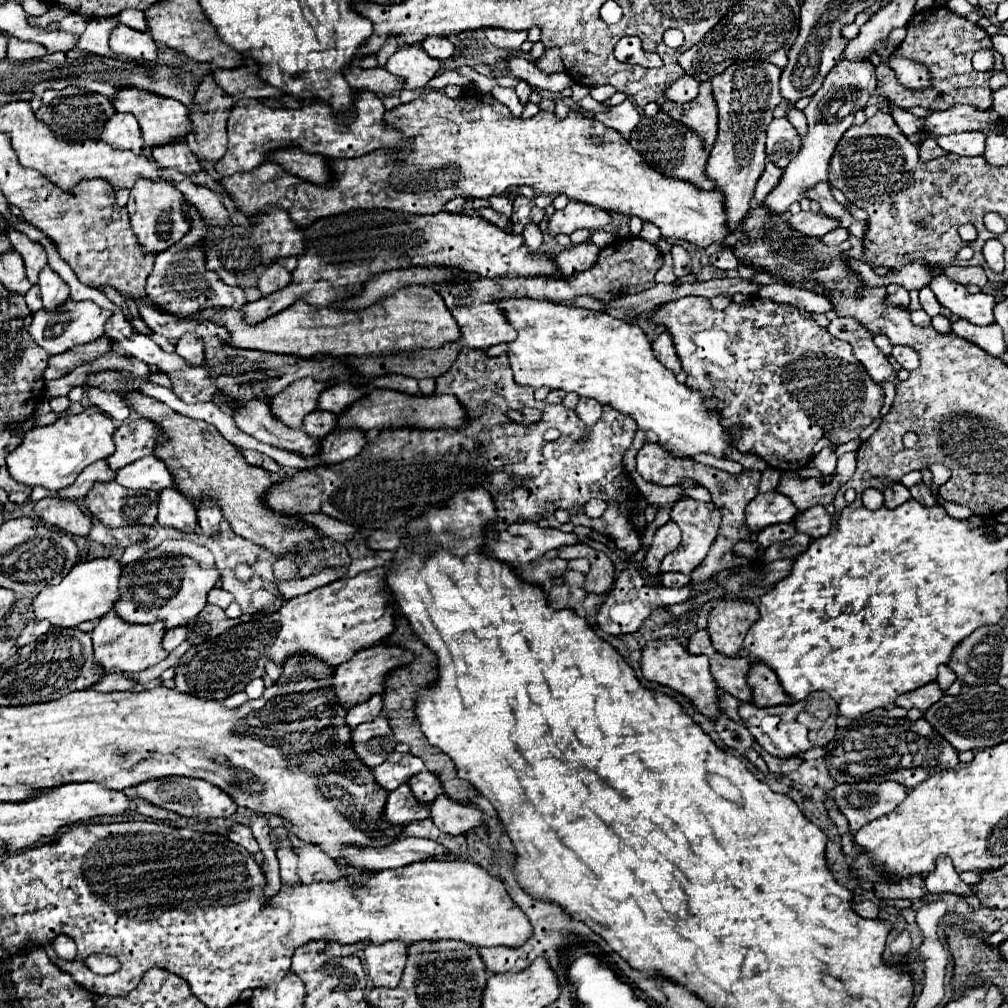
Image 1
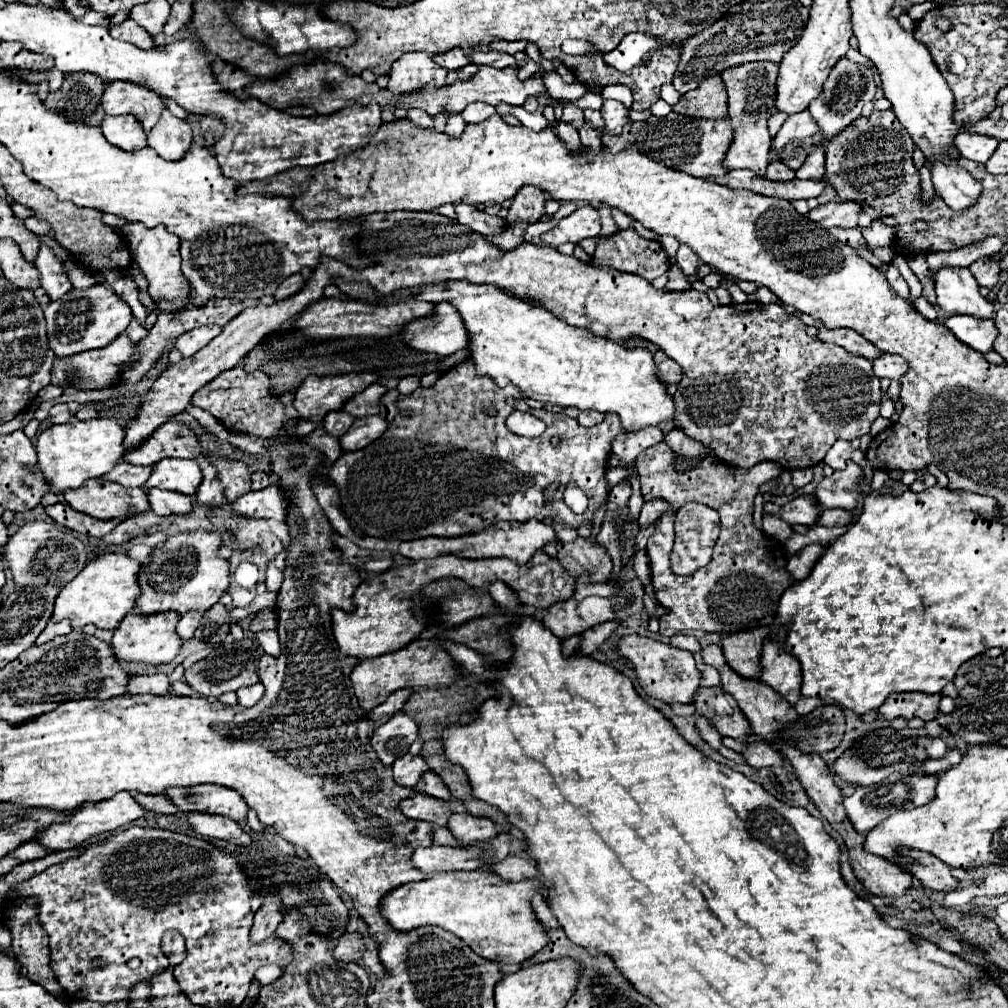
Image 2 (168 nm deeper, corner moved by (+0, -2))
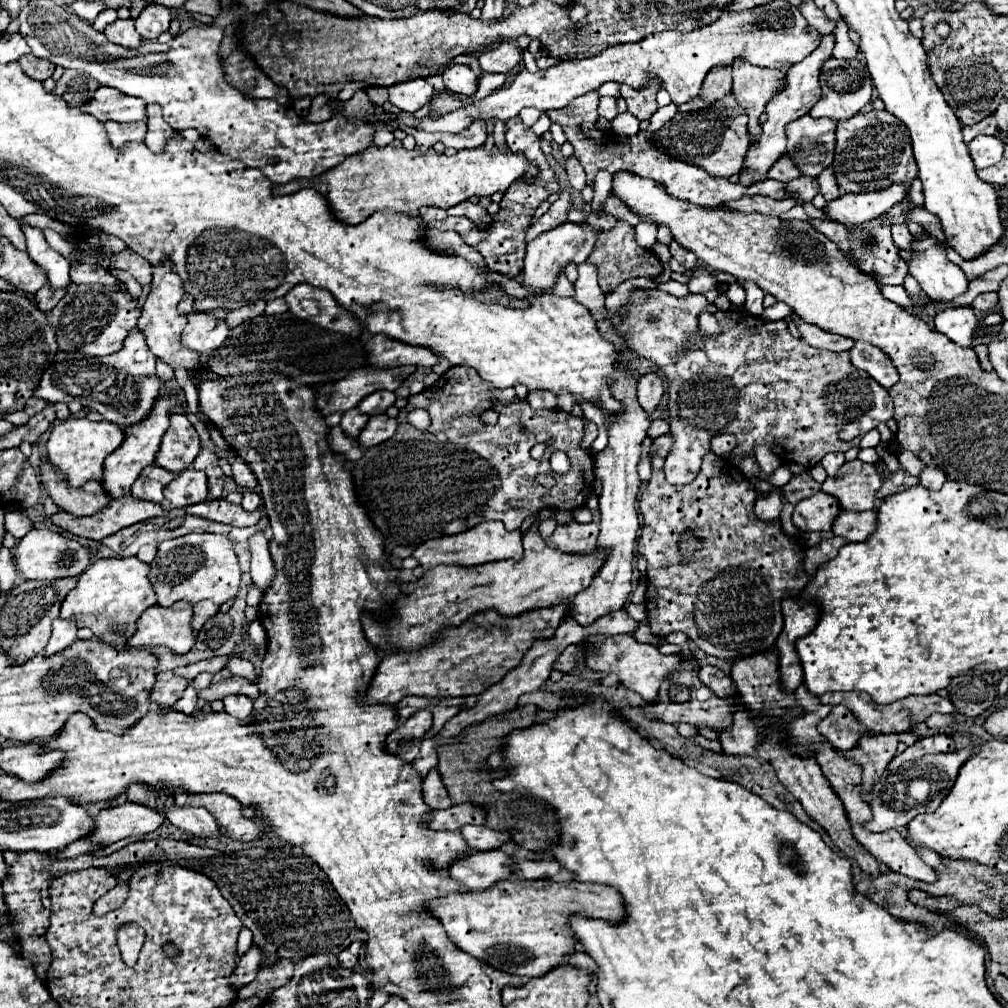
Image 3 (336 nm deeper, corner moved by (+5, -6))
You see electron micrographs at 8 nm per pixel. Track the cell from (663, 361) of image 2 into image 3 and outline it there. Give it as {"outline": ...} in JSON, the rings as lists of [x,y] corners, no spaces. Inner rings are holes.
{"outline":[[[644,374],[638,380],[638,392],[642,392],[642,408],[646,414],[652,414],[664,396],[664,382],[658,374]]]}

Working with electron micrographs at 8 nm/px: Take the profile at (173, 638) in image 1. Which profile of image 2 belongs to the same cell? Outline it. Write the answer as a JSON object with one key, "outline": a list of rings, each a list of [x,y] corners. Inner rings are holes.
{"outline":[[[195,610],[183,614],[183,616],[179,618],[179,622],[177,622],[177,636],[179,636],[181,640],[189,640],[189,638],[193,636],[193,632],[195,632],[201,616],[203,616],[203,614],[197,614]]]}

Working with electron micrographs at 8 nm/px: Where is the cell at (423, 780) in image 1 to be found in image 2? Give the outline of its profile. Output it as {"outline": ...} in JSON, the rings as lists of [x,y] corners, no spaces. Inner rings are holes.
{"outline":[[[431,770],[421,776],[421,780],[417,782],[415,790],[423,792],[423,794],[429,794],[429,796],[435,796],[435,798],[441,798],[441,800],[449,800],[451,798],[451,794],[449,794],[447,786],[443,784],[443,780]]]}

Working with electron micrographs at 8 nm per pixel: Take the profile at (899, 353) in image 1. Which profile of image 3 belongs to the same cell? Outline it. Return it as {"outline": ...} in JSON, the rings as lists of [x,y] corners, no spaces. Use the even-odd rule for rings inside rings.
{"outline":[[[856,342],[854,344],[854,348],[850,350],[850,362],[858,370],[868,372],[884,388],[892,388],[898,382],[898,372],[892,366],[892,360],[868,342]]]}

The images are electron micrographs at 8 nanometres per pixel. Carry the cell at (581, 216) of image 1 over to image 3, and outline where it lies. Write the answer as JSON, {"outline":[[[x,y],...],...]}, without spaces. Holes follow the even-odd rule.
{"outline":[[[566,222],[566,224],[562,224],[554,230],[548,230],[548,232],[540,234],[538,238],[528,242],[528,252],[526,252],[526,258],[524,258],[522,284],[526,288],[536,288],[536,290],[550,292],[556,286],[558,276],[564,272],[564,268],[570,262],[582,264],[590,256],[592,248],[594,248],[594,242],[596,242],[596,232],[592,232],[588,226],[572,224],[572,222]]]}

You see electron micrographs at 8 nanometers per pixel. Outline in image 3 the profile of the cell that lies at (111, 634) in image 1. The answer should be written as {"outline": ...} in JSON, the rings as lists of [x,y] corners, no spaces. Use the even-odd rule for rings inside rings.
{"outline":[[[176,602],[174,606],[152,606],[144,610],[140,618],[140,632],[128,642],[130,648],[154,648],[168,646],[176,654],[186,654],[194,642],[192,616],[194,606],[188,602]]]}

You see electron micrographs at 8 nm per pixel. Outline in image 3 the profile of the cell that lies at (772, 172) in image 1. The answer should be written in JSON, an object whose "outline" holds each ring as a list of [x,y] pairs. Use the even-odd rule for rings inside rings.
{"outline":[[[782,156],[776,166],[772,166],[772,172],[768,172],[770,178],[780,180],[780,182],[790,182],[800,176],[800,170],[794,166],[794,162],[788,156]]]}

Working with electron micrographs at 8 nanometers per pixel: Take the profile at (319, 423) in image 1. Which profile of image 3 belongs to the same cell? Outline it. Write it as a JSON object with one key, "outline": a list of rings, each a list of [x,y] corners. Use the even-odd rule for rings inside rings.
{"outline":[[[352,408],[352,410],[344,412],[340,426],[344,428],[344,432],[346,432],[348,436],[358,438],[358,434],[360,434],[360,432],[362,432],[362,428],[368,424],[368,420],[370,420],[370,416],[368,416],[368,414],[360,412],[358,408]]]}

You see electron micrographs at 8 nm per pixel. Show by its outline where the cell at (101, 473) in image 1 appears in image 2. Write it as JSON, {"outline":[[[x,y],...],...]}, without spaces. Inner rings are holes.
{"outline":[[[119,462],[109,474],[101,476],[103,480],[115,480],[121,486],[143,486],[145,478],[149,476],[151,468],[143,468],[143,466],[133,466],[127,462]]]}

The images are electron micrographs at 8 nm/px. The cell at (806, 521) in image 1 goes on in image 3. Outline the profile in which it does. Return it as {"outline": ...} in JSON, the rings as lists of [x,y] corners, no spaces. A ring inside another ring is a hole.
{"outline":[[[876,510],[868,512],[840,512],[832,532],[848,542],[864,542],[876,530]]]}

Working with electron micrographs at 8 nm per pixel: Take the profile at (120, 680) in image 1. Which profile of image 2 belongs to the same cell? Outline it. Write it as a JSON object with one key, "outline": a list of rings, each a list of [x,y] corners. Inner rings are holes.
{"outline":[[[165,674],[153,676],[133,676],[127,682],[127,694],[157,694],[163,696],[169,692],[169,678]]]}

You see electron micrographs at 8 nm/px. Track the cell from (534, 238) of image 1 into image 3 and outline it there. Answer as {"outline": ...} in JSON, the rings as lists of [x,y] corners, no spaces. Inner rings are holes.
{"outline":[[[561,192],[559,198],[550,206],[550,210],[540,220],[532,222],[532,226],[526,232],[526,242],[536,238],[536,236],[540,236],[540,232],[548,232],[554,226],[560,226],[562,222],[566,222],[570,204],[572,204],[570,194],[568,192]]]}

